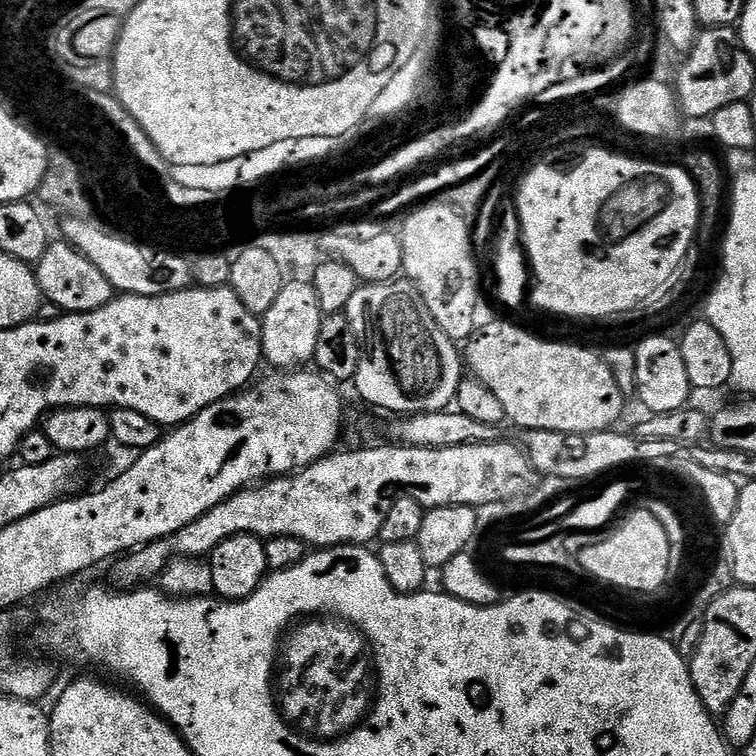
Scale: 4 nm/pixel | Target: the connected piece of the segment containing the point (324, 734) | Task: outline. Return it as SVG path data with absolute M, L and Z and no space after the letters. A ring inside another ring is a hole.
M296 612L284 628L280 628L280 636L276 636L276 648L272 648L272 668L268 668L268 704L272 704L272 712L276 712L276 720L280 720L280 728L288 732L288 736L296 736L300 744L316 744L316 748L332 748L332 744L344 744L344 740L352 740L356 732L364 732L364 728L372 728L372 716L376 716L376 708L380 708L380 656L376 656L376 640L356 624L356 620L348 620L348 616L340 616L340 612Z

